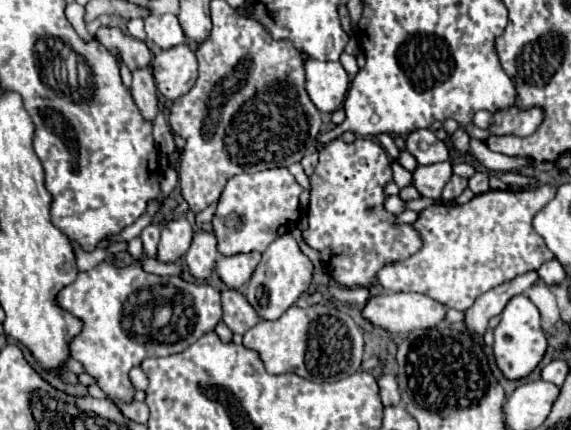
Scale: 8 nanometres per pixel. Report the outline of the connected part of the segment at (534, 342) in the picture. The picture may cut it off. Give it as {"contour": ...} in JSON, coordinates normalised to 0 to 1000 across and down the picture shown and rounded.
{"contour":[[[907,684],[886,707],[876,740],[879,740],[876,753],[865,767],[869,847],[872,847],[872,856],[879,860],[879,870],[886,879],[893,879],[893,884],[918,879],[942,851],[942,842],[949,837],[949,828],[960,809],[956,781],[946,763],[946,726],[921,684]]]}

